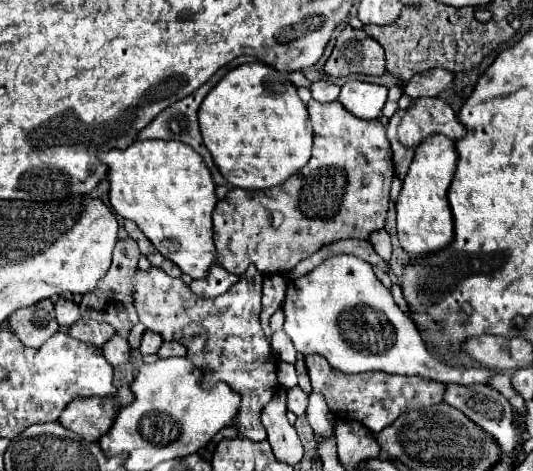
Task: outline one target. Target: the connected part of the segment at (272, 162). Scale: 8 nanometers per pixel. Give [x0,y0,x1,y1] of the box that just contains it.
[200,63,312,189]

